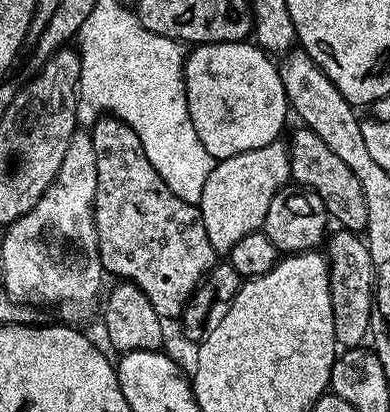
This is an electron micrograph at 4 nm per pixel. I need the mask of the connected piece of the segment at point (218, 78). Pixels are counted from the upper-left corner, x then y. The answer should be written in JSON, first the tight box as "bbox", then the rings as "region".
{"bbox":[183,42,289,162],"region":[[[240,42],[237,44],[197,44],[186,53],[183,62],[183,81],[187,91],[187,109],[193,130],[197,130],[197,138],[201,138],[201,146],[211,155],[212,161],[218,162],[225,158],[233,158],[233,154],[245,154],[245,150],[257,150],[261,146],[269,146],[273,141],[280,139],[279,131],[283,128],[283,123],[289,117],[289,107],[286,98],[285,87],[279,77],[279,69],[276,61],[268,53],[264,52],[258,44],[254,42]]]}

